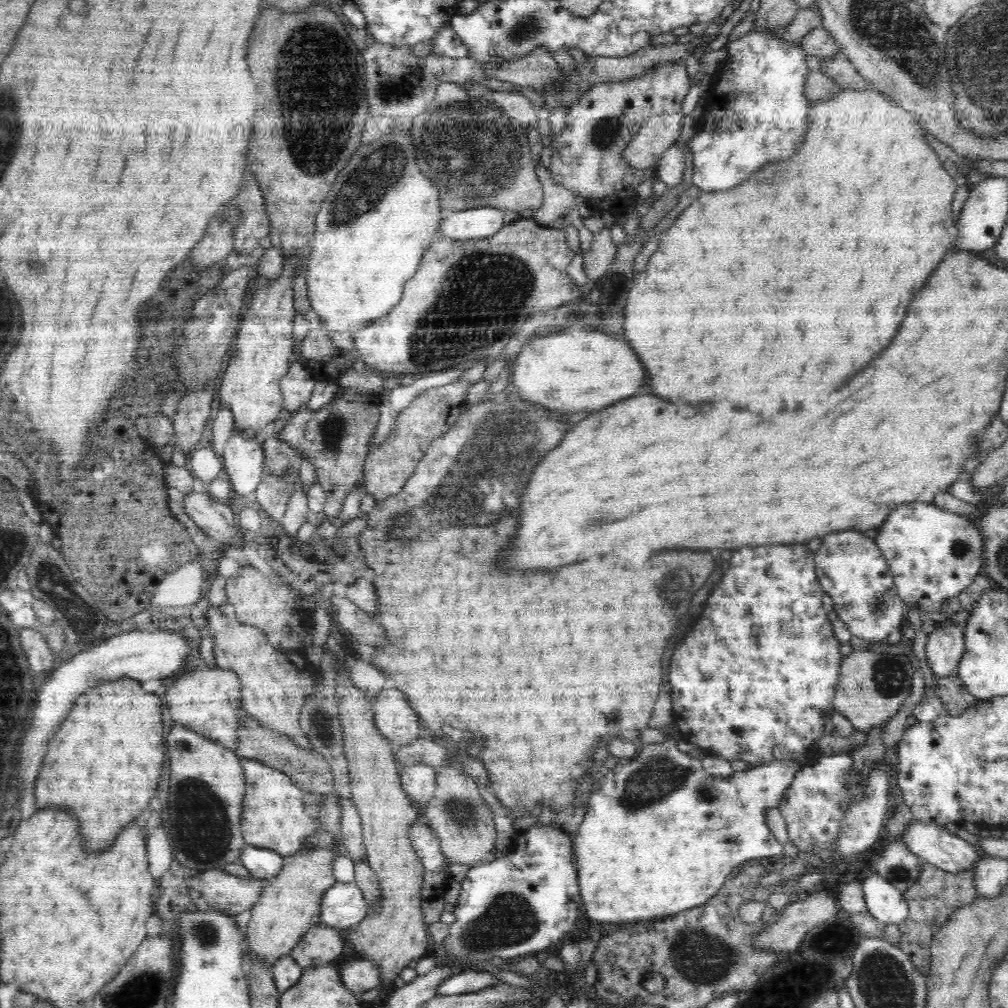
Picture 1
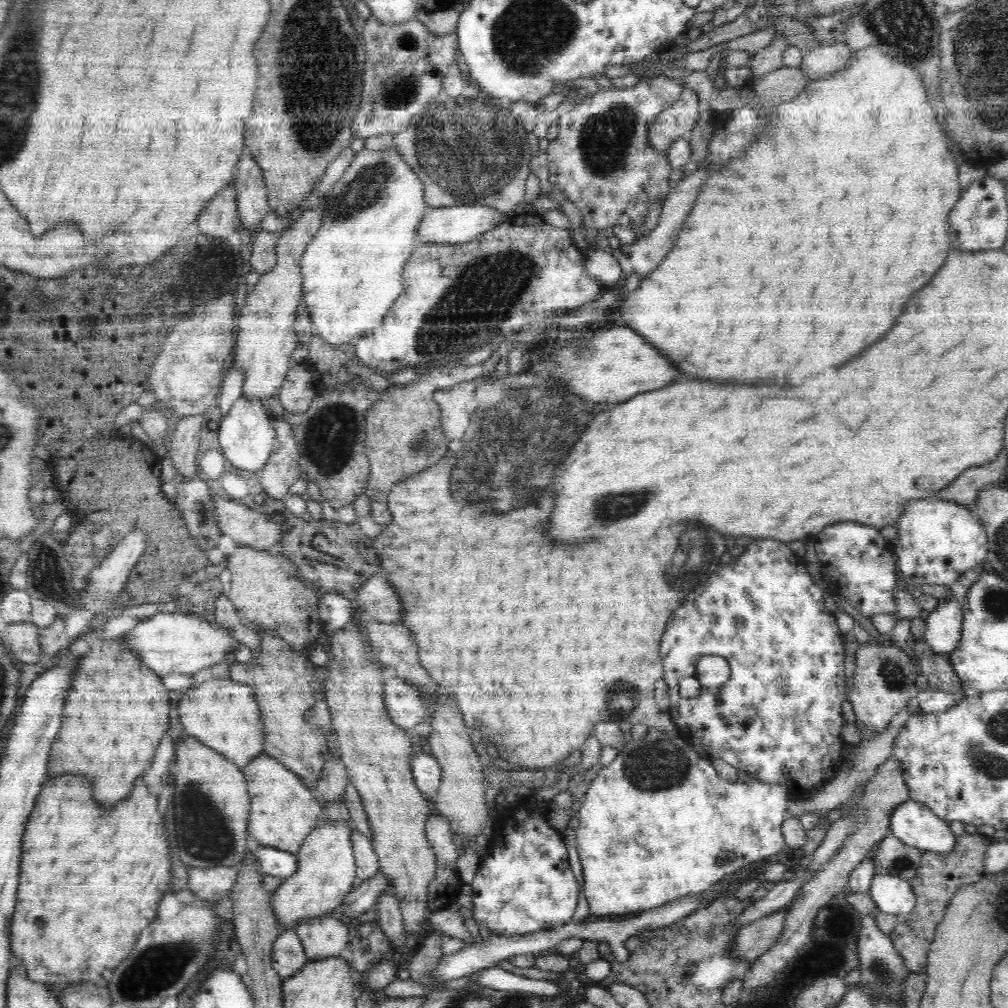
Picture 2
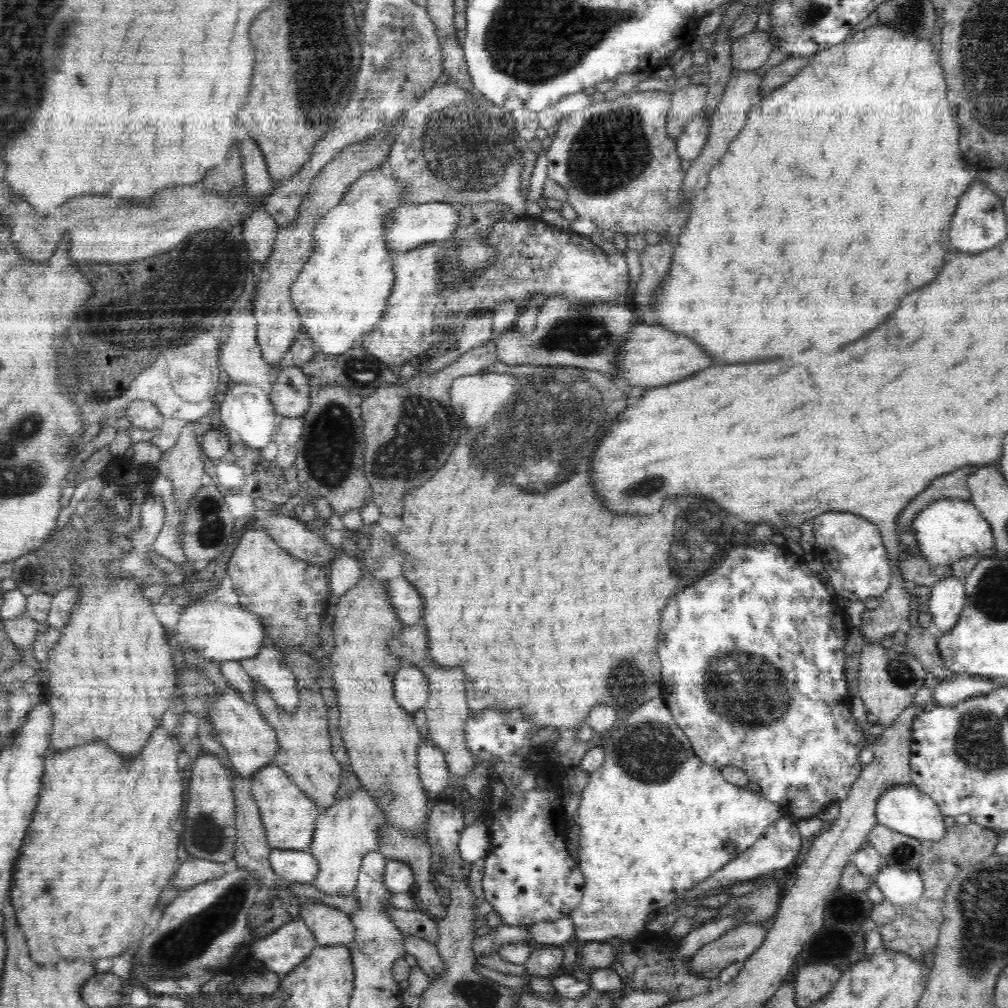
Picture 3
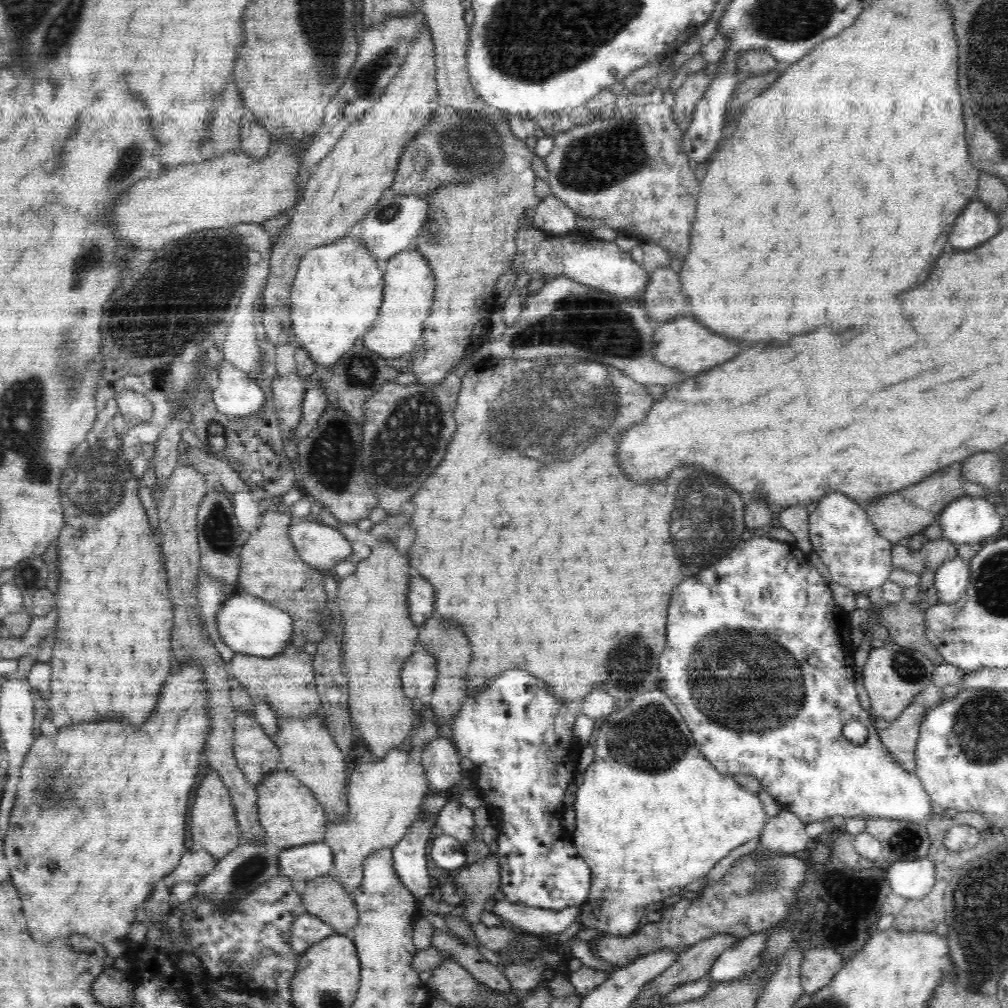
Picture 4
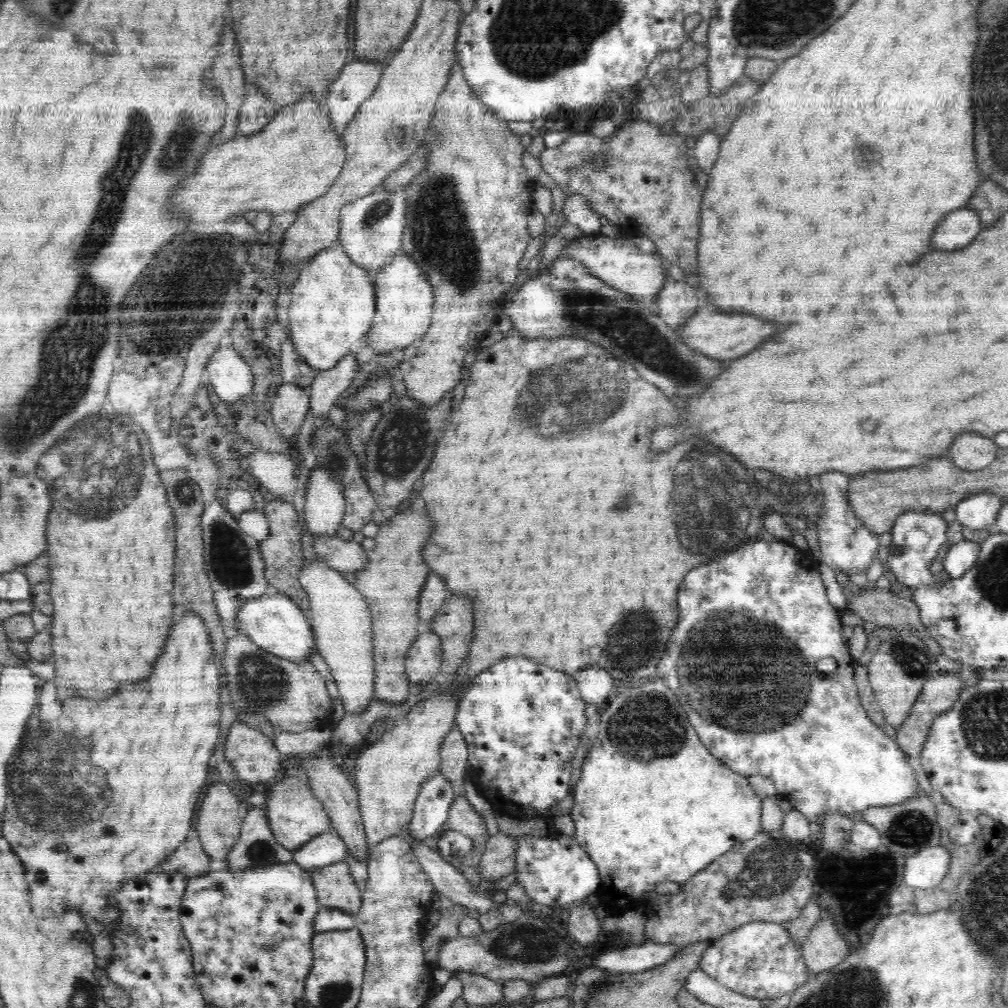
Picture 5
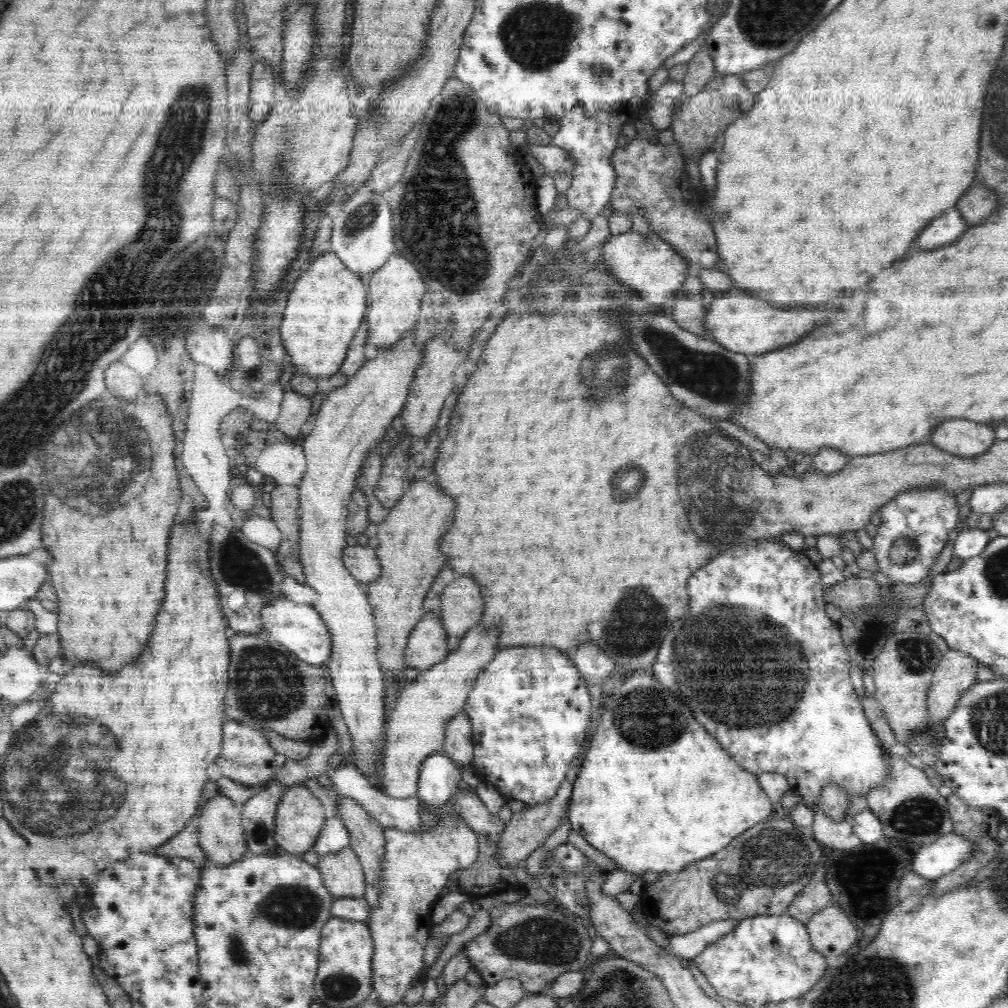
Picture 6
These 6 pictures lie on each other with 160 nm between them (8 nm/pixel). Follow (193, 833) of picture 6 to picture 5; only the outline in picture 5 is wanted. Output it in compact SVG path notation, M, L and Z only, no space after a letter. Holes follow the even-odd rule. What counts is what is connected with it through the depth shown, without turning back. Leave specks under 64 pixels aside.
M189 836L160 864L159 870L167 872L180 872L186 879L208 875L216 866L211 858L204 852L201 842L195 836Z

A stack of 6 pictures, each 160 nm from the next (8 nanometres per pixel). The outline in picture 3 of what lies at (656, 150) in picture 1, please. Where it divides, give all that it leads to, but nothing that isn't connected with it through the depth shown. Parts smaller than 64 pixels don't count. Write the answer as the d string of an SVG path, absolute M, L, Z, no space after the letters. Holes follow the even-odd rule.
M688 82L680 85L680 88L672 93L666 121L667 136L677 139L684 132L686 124L701 114L707 94L706 86Z

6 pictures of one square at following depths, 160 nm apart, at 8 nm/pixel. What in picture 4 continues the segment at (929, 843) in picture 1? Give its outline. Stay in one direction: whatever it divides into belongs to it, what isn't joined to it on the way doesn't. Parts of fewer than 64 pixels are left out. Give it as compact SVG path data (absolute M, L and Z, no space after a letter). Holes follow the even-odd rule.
M758 532L748 541L742 541L728 556L717 560L709 567L703 567L690 580L684 580L680 586L676 586L672 594L672 602L668 606L668 626L666 626L666 648L660 656L660 684L662 690L672 698L672 702L678 706L680 714L684 714L684 720L692 732L694 743L698 751L711 762L722 775L734 776L734 774L749 775L760 781L761 791L767 792L782 811L786 810L804 823L823 821L825 818L842 816L845 819L852 817L862 818L886 818L892 821L908 821L916 824L924 824L930 821L934 812L929 794L925 791L922 782L915 773L910 773L902 767L900 762L892 759L890 751L886 750L877 729L872 727L874 719L868 711L860 707L860 698L856 693L856 676L854 666L854 647L850 638L852 627L848 625L849 615L836 605L832 597L830 584L814 567L798 547L792 543L779 542L764 536ZM851 720L858 720L869 726L870 734L863 744L852 744L844 735L842 728Z

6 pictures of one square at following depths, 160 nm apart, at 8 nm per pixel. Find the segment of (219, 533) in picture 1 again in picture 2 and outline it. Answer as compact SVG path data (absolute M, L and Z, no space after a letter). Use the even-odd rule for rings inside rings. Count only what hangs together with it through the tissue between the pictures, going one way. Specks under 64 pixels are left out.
M217 495L213 505L221 534L229 536L237 546L268 550L282 540L283 521L278 517L267 518L232 498L222 499Z

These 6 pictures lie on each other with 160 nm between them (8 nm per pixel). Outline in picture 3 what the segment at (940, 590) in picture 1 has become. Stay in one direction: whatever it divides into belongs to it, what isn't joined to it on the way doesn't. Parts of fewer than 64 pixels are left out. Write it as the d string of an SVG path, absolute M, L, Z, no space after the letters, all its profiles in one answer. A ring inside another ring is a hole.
M940 499L921 510L911 522L910 531L918 543L918 553L930 564L951 566L966 556L983 555L994 548L990 523L970 500Z

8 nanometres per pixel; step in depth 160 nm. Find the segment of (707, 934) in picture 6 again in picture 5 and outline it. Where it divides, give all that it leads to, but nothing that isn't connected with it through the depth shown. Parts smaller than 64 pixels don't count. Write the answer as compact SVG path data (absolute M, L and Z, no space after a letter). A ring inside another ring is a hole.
M649 941L641 945L609 949L599 955L592 967L614 973L637 973L658 967L671 960L678 952L688 947L686 944L659 944Z

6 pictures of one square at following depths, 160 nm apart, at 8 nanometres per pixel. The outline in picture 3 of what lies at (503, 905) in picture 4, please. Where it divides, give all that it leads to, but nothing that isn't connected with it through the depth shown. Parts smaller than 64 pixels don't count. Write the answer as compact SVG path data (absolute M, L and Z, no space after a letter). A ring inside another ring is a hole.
M570 915L556 922L536 922L536 924L530 924L526 929L535 946L539 943L555 946L568 945L574 939L576 932Z

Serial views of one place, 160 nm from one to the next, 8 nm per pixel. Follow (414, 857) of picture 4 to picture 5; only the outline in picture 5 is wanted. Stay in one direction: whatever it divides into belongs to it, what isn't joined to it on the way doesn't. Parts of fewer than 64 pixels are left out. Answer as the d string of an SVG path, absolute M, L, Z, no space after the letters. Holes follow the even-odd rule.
M439 774L431 777L416 798L411 822L407 826L411 840L426 840L443 828L454 802L452 783Z

